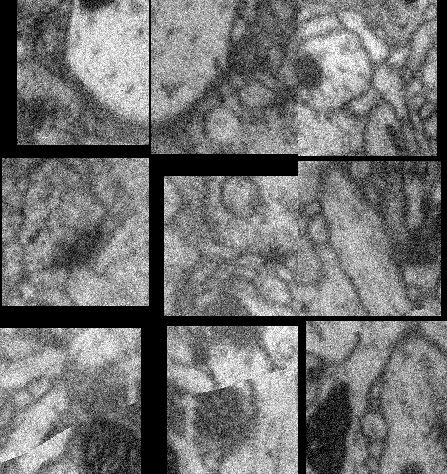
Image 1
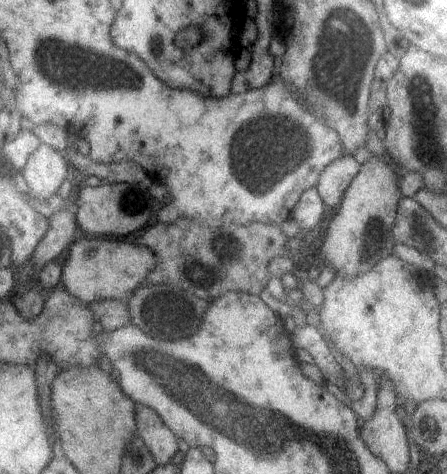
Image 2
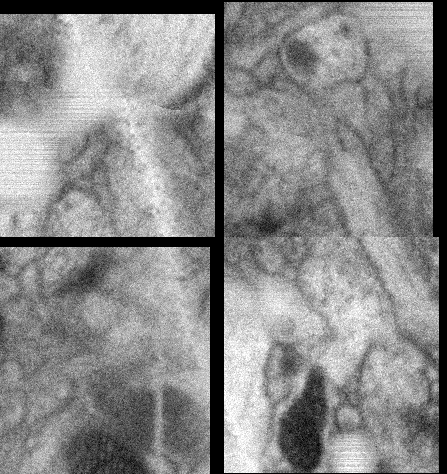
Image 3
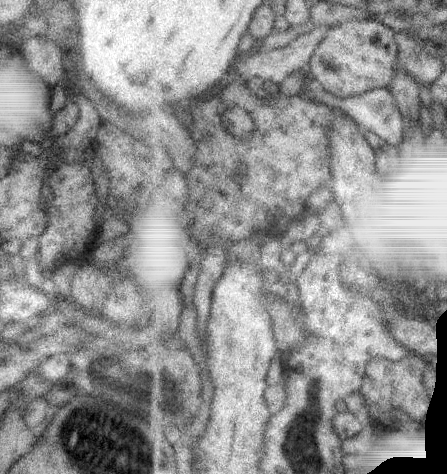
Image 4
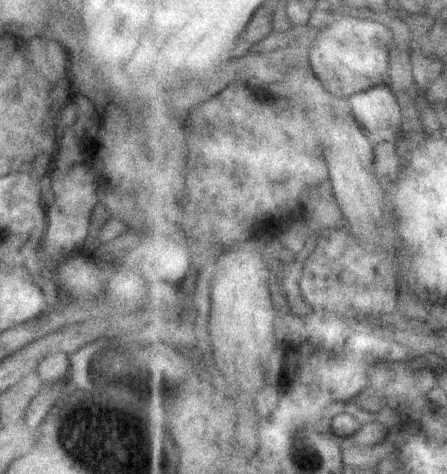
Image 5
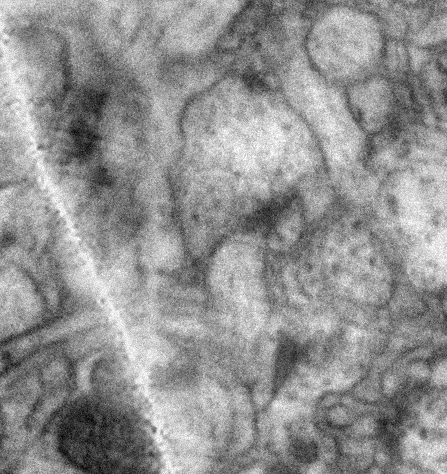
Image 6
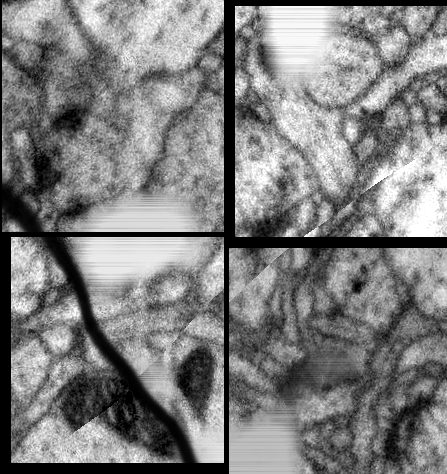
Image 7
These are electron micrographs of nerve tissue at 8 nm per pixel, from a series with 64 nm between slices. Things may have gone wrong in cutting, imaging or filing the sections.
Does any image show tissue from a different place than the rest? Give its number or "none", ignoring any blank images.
2

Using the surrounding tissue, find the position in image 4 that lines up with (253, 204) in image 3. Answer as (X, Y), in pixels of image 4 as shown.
(259, 210)

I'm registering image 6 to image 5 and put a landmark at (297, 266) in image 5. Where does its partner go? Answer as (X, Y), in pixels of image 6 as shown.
(294, 257)

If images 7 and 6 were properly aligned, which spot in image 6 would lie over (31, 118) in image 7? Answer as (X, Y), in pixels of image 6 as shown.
(57, 91)

